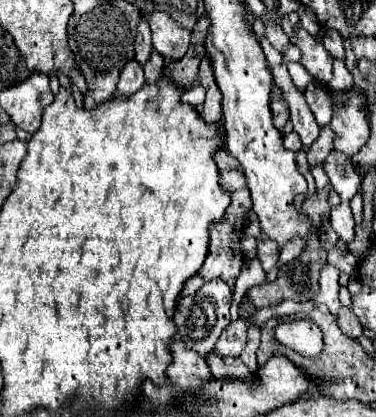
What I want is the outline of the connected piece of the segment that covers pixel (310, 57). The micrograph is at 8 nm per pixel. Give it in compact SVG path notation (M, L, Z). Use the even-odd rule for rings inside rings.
M295 26L295 32L297 32L295 44L303 52L301 64L309 68L315 80L327 84L331 80L331 62L333 62L331 54L323 48L321 42L315 42L315 38L303 26Z

